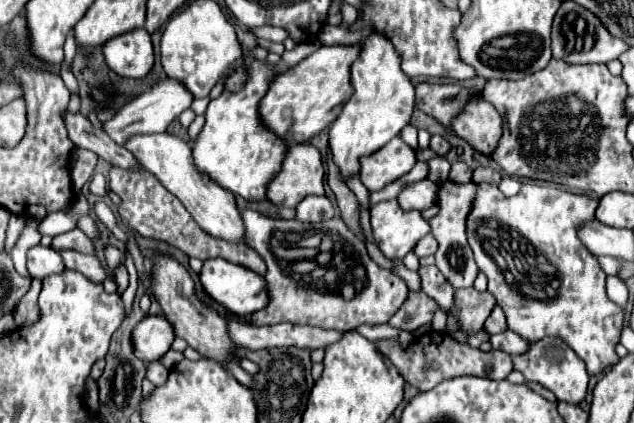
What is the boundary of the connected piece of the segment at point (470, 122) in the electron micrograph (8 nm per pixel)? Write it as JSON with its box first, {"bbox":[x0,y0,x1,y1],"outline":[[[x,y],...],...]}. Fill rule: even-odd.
{"bbox":[451,95,501,155],"outline":[[[475,95],[467,101],[467,107],[451,119],[451,129],[477,151],[491,155],[501,137],[501,115],[491,103]]]}

